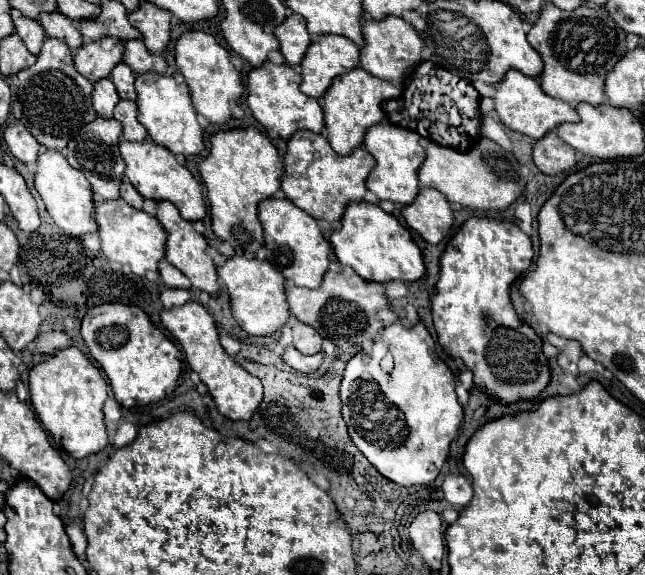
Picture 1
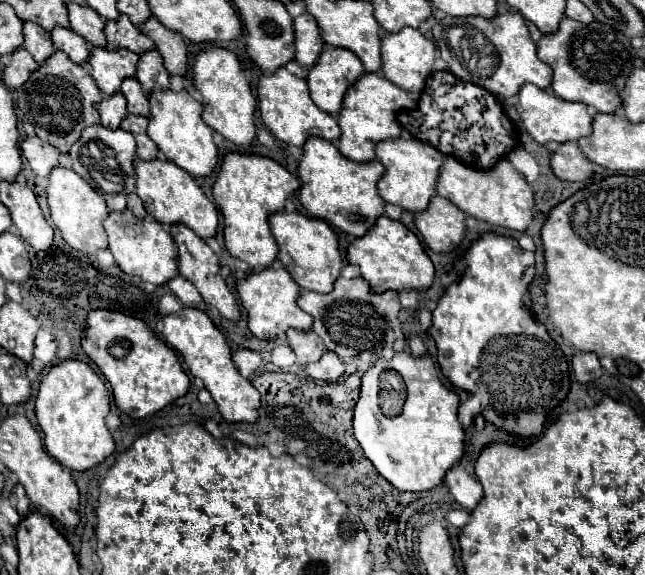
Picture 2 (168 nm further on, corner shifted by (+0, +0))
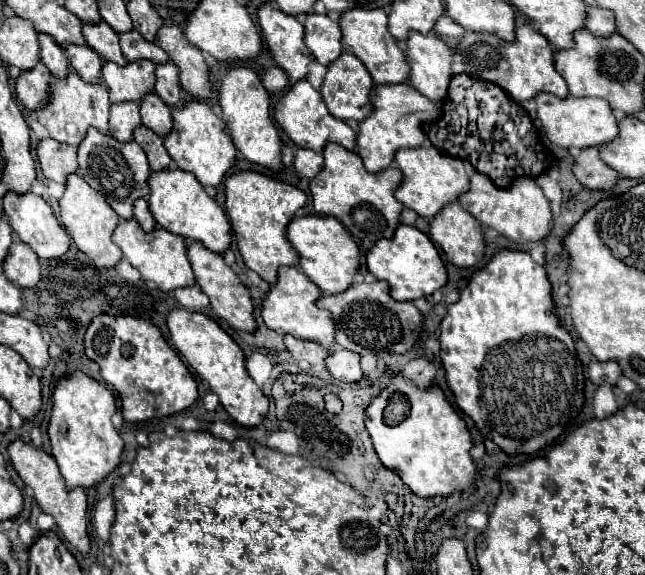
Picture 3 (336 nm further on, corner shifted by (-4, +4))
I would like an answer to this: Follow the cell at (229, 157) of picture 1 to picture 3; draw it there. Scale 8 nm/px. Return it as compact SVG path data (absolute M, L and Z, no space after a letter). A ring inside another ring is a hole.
M239 172L229 176L225 182L225 194L227 214L245 266L273 286L279 266L297 266L297 250L287 240L287 226L293 220L295 210L307 202L307 196L295 186L259 172Z

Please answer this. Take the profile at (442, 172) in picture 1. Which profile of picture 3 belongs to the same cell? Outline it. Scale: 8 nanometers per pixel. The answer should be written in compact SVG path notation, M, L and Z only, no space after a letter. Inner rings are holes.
M473 174L471 190L459 198L459 204L467 212L471 212L481 224L497 230L501 236L505 236L509 242L515 242L515 244L539 242L547 238L551 232L551 220L553 220L551 204L533 178L517 178L511 188L503 190L503 188L497 188L487 176Z

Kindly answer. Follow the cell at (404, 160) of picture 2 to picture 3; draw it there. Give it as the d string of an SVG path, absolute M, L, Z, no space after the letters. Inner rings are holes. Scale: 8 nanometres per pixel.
M423 146L423 148L409 148L399 150L395 162L399 164L403 172L403 182L395 192L395 198L405 206L415 210L421 218L431 220L443 206L455 202L463 192L469 188L469 176L467 164L459 158L441 154L435 146Z

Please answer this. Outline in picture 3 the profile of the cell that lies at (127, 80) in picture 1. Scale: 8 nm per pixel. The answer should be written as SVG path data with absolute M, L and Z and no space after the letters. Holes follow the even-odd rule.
M147 94L141 106L141 118L147 128L151 128L157 136L167 136L171 132L171 108L159 100L157 94Z

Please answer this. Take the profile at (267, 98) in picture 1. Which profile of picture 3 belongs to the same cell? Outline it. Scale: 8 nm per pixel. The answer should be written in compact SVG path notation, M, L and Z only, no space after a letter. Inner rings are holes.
M301 80L301 82L293 84L291 90L277 102L277 106L275 106L275 120L287 132L287 136L301 148L309 148L309 150L321 154L325 144L335 142L335 144L341 144L347 150L355 150L357 132L347 122L337 120L337 118L333 118L329 114L321 94L307 80Z

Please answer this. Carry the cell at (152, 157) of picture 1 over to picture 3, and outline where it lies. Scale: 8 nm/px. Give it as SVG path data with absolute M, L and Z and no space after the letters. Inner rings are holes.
M163 170L163 172L153 172L149 176L149 210L155 218L155 222L183 238L197 240L205 248L209 248L215 254L225 254L225 250L231 246L231 224L221 206L207 196L203 186L197 182L191 172L183 170Z

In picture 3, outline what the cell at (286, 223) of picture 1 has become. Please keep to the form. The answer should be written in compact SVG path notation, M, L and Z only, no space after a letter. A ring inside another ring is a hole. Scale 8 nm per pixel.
M303 216L293 218L287 230L287 238L299 252L299 268L321 288L325 296L341 294L353 284L353 276L359 270L361 250L351 238L351 234L339 224L339 220L329 216Z

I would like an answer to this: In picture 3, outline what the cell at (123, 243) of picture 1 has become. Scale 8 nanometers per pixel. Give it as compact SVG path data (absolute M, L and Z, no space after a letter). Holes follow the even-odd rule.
M121 220L113 234L113 242L121 248L129 264L141 272L143 280L155 282L159 290L171 292L177 288L195 286L195 276L187 260L187 244L181 236L171 234L163 228L155 228L153 232L143 232L135 220Z

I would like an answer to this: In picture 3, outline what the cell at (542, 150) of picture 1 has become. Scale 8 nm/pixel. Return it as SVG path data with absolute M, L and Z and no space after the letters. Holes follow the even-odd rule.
M585 148L575 156L573 172L577 180L591 190L613 190L621 178L613 168L609 168L601 158L597 148Z

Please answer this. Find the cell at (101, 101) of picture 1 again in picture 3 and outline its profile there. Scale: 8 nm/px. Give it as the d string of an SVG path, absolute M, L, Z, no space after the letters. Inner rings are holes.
M113 104L111 106L111 136L121 142L131 142L133 140L133 130L141 126L141 116L139 116L139 104Z

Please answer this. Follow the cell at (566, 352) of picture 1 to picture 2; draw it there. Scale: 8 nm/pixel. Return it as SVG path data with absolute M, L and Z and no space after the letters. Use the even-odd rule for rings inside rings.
M579 352L573 356L573 372L577 382L591 382L603 374L601 364L593 352Z

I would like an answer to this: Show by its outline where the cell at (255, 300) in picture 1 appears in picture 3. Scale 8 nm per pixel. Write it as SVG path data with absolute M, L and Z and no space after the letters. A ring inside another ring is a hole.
M283 266L279 268L277 284L271 288L263 302L263 320L271 330L285 332L301 340L319 342L329 350L335 344L335 322L331 320L331 312L317 308L317 300L321 296L321 290L299 268Z

